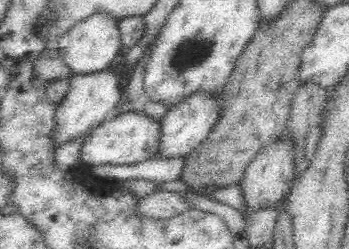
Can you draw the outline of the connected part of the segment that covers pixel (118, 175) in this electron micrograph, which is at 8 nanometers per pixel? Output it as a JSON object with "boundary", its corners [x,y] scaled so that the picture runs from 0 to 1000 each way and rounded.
{"boundary":[[[450,627],[375,663],[269,663],[264,687],[292,723],[501,727],[519,707],[533,627]]]}

